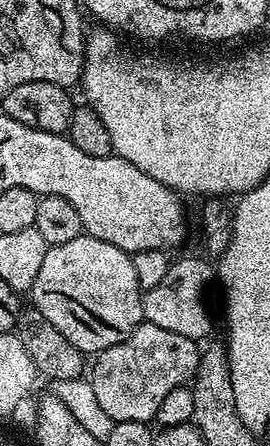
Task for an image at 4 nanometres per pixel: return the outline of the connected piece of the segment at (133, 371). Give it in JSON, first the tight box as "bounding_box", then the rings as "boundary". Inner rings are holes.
{"bounding_box":[91,322,201,422],"boundary":[[[142,322],[123,342],[96,353],[91,364],[91,383],[103,411],[115,422],[149,422],[154,419],[163,398],[175,387],[188,385],[197,374],[201,348],[198,341],[171,334],[163,326]]]}

